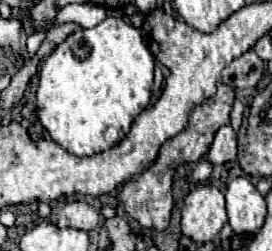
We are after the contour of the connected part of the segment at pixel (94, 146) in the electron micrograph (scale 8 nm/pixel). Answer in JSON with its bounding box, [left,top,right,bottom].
[36,17,154,155]

